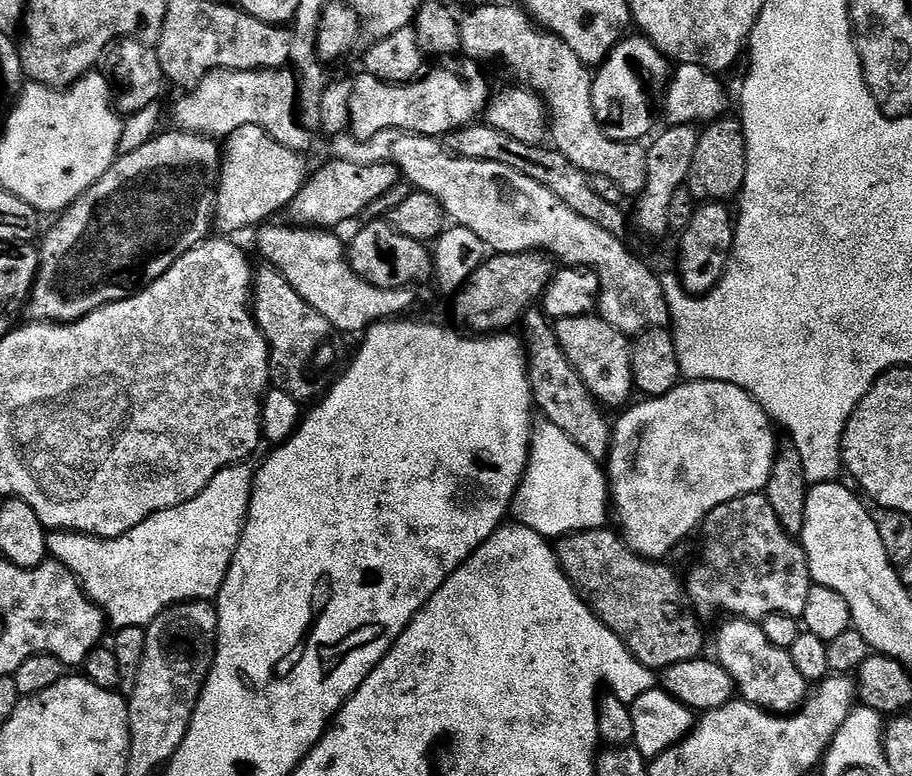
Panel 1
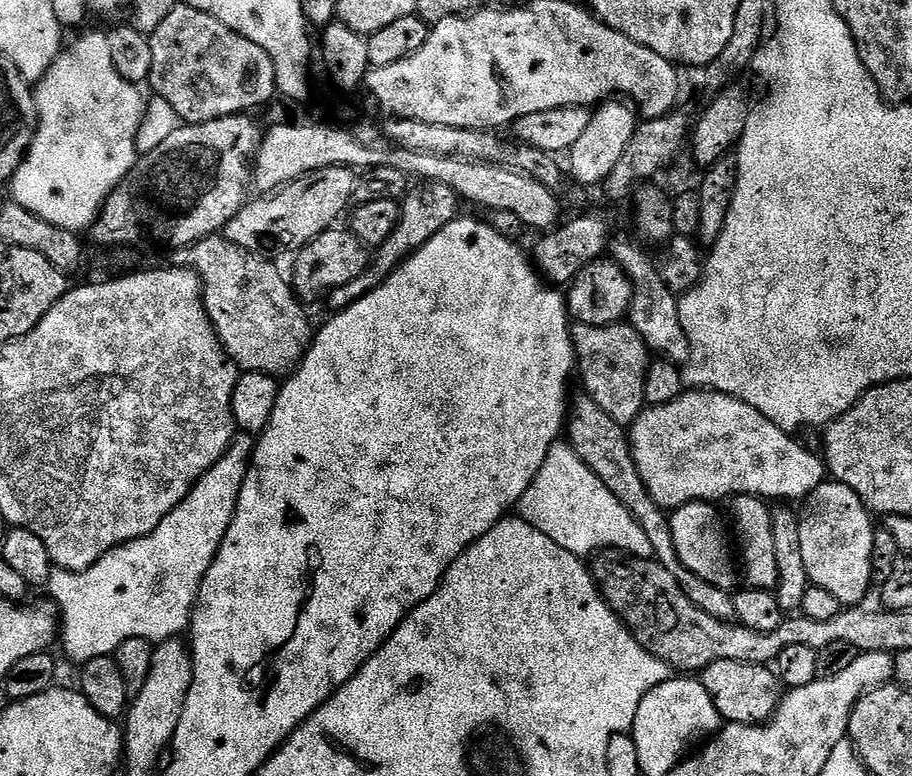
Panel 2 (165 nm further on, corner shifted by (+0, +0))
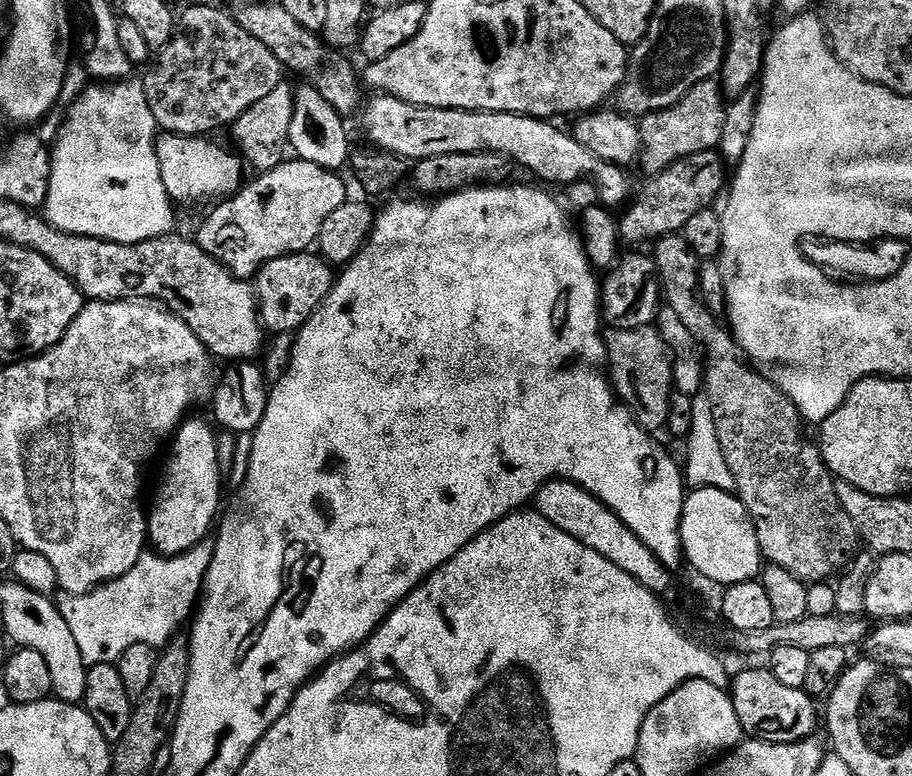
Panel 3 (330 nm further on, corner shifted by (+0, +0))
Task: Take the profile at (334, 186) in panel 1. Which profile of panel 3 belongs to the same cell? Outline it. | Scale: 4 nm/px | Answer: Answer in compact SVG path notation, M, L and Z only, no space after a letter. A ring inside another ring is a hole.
M299 158L285 159L274 170L252 179L256 180L248 180L239 190L221 199L194 233L200 248L237 278L255 277L274 258L308 252L315 245L322 222L350 199L339 171Z

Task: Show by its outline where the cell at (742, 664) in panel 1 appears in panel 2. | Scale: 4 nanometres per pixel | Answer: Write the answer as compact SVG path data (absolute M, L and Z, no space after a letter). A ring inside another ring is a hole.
M580 394L577 400L575 397L571 401L566 417L566 440L572 445L574 454L578 454L578 458L582 458L582 462L586 462L586 466L590 466L594 474L598 474L602 486L606 486L606 490L610 490L610 494L614 494L614 498L618 498L618 502L626 506L626 510L630 510L630 518L634 518L634 522L638 522L638 526L642 526L646 533L653 557L659 564L666 566L670 574L674 574L678 586L682 586L682 594L686 594L686 598L690 598L690 602L694 602L698 610L710 614L710 618L725 622L735 621L736 602L733 593L727 588L710 586L710 582L698 578L693 572L686 570L686 566L682 566L678 550L674 550L674 534L670 530L669 513L660 508L654 498L650 498L632 457L632 441L625 425L614 422L614 418L610 418L610 414L606 414L606 410L602 410L602 406L594 402L594 398Z

